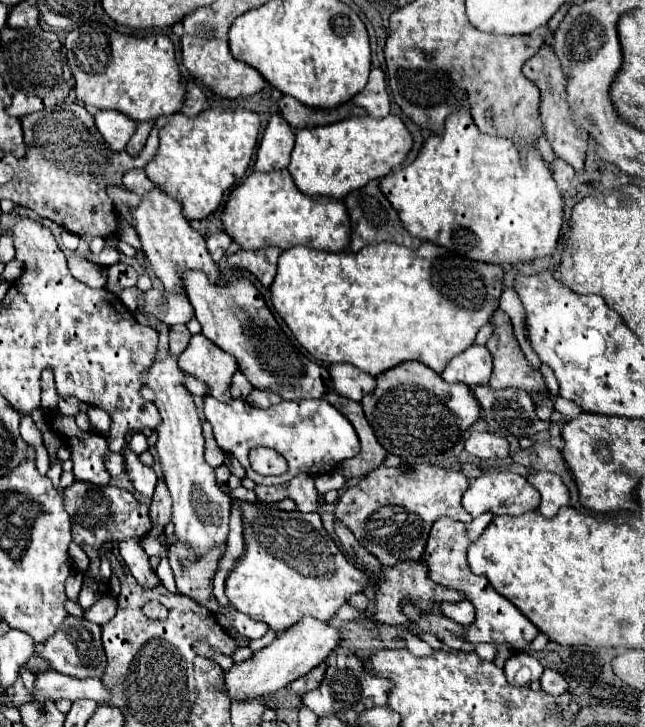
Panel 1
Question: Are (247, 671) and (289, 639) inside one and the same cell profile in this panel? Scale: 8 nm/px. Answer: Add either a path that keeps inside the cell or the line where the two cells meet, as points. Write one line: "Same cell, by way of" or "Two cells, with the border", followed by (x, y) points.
Same cell, by way of (268, 664)

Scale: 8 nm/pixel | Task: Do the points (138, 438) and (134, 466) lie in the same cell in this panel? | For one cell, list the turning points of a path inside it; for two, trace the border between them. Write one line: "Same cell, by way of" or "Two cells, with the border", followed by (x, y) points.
Two cells, with the border (126, 446), (132, 452), (134, 452), (134, 454), (139, 455)

